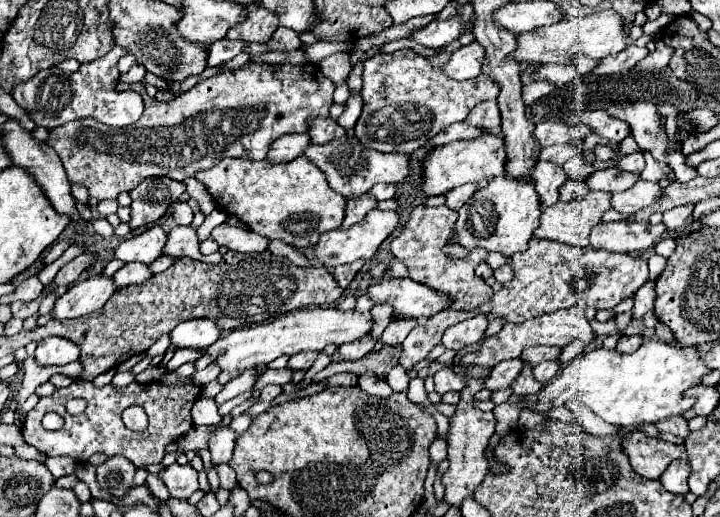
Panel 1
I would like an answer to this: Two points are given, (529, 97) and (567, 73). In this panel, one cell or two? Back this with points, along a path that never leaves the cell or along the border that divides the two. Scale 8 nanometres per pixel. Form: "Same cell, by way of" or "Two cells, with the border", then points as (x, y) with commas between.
Two cells, with the border (523, 85), (535, 81), (548, 81), (553, 82), (555, 84), (555, 87)

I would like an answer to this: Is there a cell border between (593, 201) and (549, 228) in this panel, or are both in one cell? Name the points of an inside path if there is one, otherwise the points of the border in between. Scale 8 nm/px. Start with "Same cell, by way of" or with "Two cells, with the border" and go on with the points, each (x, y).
Same cell, by way of (571, 229)

